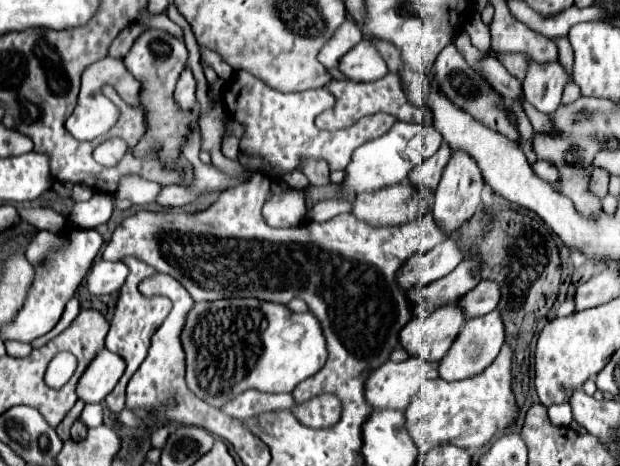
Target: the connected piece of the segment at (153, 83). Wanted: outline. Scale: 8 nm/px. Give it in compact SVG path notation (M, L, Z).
M145 30L133 42L131 50L123 58L127 70L131 70L131 74L135 74L141 82L141 88L143 88L141 102L147 112L147 126L149 126L145 138L135 148L135 154L147 156L151 150L159 150L161 162L165 166L173 166L177 162L179 152L185 144L185 136L189 132L189 122L197 122L197 118L191 112L179 110L173 100L175 82L187 66L187 56L189 56L189 52L187 52L185 42L181 38L175 38L165 30Z

